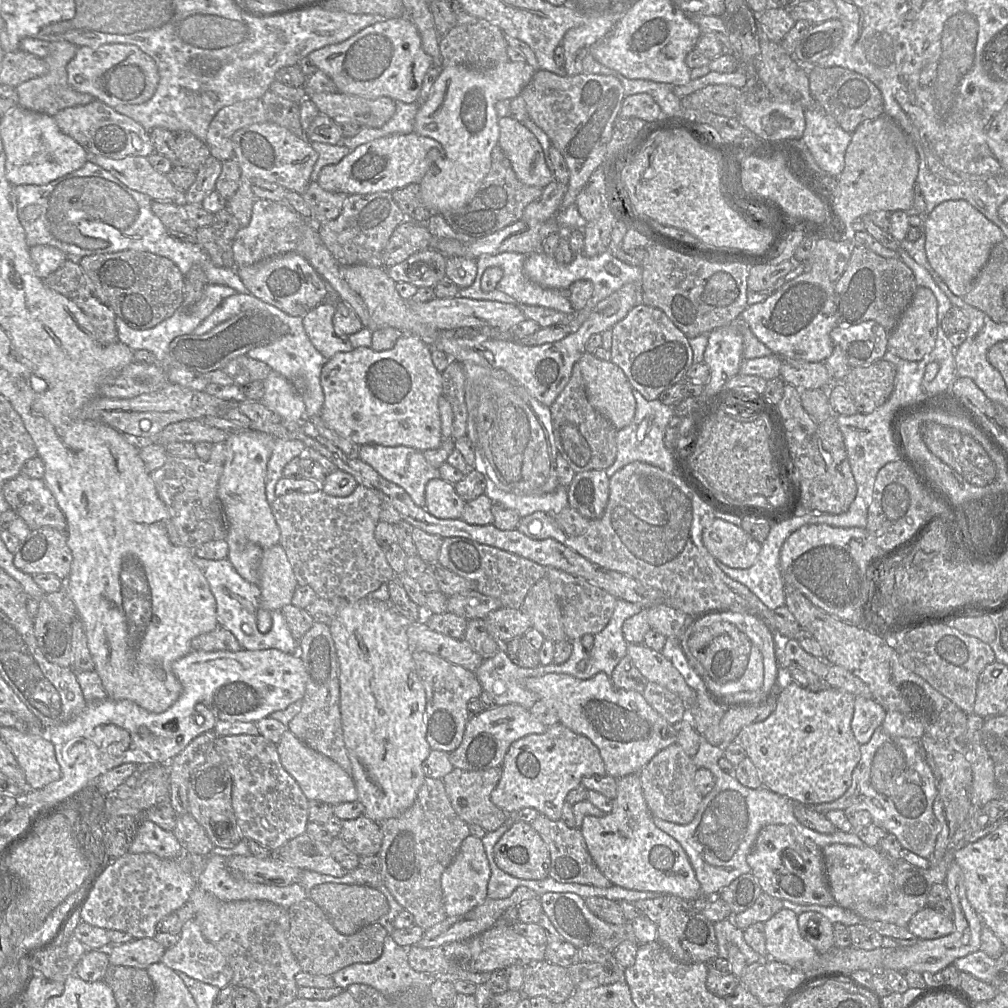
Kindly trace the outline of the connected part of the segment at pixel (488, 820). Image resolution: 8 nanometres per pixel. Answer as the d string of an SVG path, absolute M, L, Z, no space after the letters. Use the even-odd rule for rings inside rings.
M502 766L487 770L466 771L454 768L442 778L446 794L456 814L467 824L476 824L493 832L508 822L508 814L491 801L491 793L502 776Z

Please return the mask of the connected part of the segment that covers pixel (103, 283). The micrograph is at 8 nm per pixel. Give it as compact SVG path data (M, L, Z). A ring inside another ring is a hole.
M135 250L98 253L79 262L95 287L96 296L135 330L153 328L170 318L184 299L184 275L168 258Z

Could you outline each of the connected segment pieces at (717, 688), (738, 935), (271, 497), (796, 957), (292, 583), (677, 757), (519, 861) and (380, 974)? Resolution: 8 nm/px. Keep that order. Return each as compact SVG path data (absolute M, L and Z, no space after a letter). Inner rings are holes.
M752 644L749 654L748 664L743 675L731 682L718 684L714 682L708 675L701 678L705 683L705 692L711 698L721 698L724 695L735 695L740 692L753 692L762 687L763 684L763 658L759 648Z
M732 917L714 923L714 930L717 938L718 957L727 959L727 944L733 943L744 955L747 965L762 961L761 956L746 943L743 938L743 930L734 925Z
M275 439L269 461L267 463L265 493L267 501L271 504L276 498L275 487L283 477L283 469L295 457L301 457L306 451L304 443L300 440Z
M782 908L764 922L767 956L796 968L809 977L821 973L850 974L844 970L828 970L832 953L819 953L799 933L798 915Z
M281 545L264 549L259 567L258 586L261 591L257 611L257 629L268 632L272 627L271 612L291 604L298 586L286 553Z
M673 743L660 750L639 772L643 796L650 813L668 822L690 823L704 797L694 784L697 769L692 757L679 744Z
M509 823L509 830L494 846L496 865L507 874L528 880L549 876L550 852L530 823Z
M388 934L384 939L382 955L376 961L349 965L332 974L331 977L337 987L346 989L351 984L366 984L388 997L395 996L411 987L429 991L429 986L435 981L435 977L432 974L413 970L408 963L407 950L408 948L395 943Z

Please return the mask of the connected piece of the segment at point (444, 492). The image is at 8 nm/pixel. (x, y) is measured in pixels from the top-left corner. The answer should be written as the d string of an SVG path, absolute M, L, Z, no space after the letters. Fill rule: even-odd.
M441 478L427 483L425 500L425 509L439 519L460 519L466 504L457 494L454 484Z

